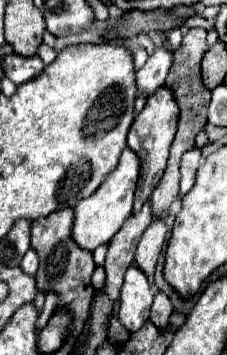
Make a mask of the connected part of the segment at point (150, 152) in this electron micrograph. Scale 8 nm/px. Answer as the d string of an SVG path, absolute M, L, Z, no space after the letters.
M163 88L161 92L157 92L157 96L151 96L147 100L147 106L135 118L135 122L131 124L131 130L129 130L129 136L127 136L127 146L139 156L139 162L141 162L139 186L137 186L137 192L135 192L133 212L139 212L141 210L141 206L149 200L149 196L153 194L155 186L159 184L159 180L163 176L163 170L167 166L169 146L171 146L173 136L177 132L177 120L179 120L177 102L173 100L173 94L169 92L169 88Z

